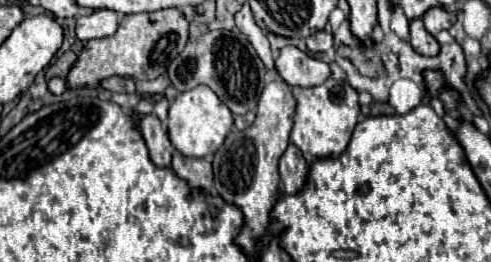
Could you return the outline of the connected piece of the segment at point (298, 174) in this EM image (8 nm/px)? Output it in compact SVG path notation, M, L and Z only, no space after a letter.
M289 144L285 154L279 158L279 174L281 174L283 192L295 194L303 186L307 172L309 172L309 164L305 162L301 150L297 150L297 146Z

